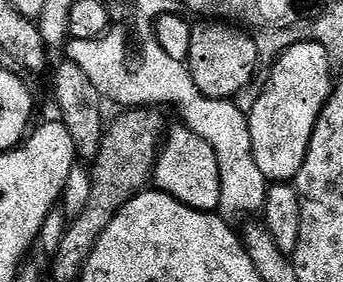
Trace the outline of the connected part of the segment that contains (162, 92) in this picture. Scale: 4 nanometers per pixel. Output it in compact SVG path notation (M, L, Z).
M114 26L101 38L77 40L70 38L63 49L66 60L83 69L93 83L95 89L99 87L143 87L143 91L135 91L135 95L143 95L143 107L166 108L166 103L171 107L176 107L185 118L185 126L203 138L213 147L217 157L217 168L220 169L220 205L218 214L228 221L236 221L242 217L246 211L262 212L265 201L267 200L267 188L269 178L263 172L260 156L253 153L253 137L249 133L248 112L238 107L235 101L230 99L213 100L204 93L197 90L197 83L192 77L188 64L184 61L171 58L168 53L163 51L163 47L156 41L150 41L144 45L137 67L131 71L131 65L127 58L123 57L123 31Z

